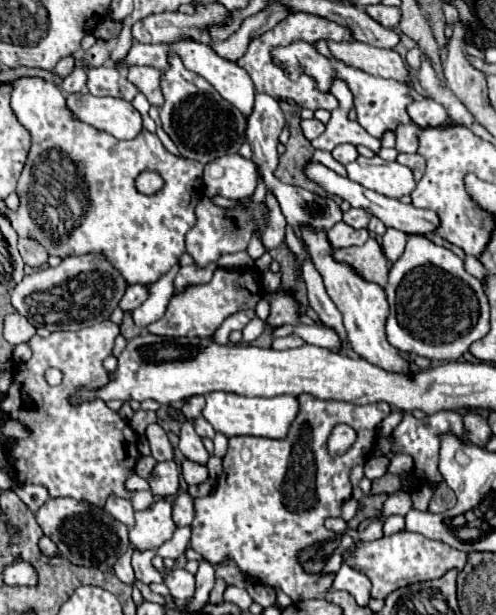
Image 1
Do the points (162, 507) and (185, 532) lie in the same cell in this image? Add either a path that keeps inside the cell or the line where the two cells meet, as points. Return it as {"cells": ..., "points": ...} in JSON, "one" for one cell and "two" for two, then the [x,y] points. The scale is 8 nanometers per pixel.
{"cells":"two","points":[[156,550],[159,547],[161,547],[161,545],[163,545],[165,541],[168,541],[173,536],[173,533],[178,529],[178,527]]}

